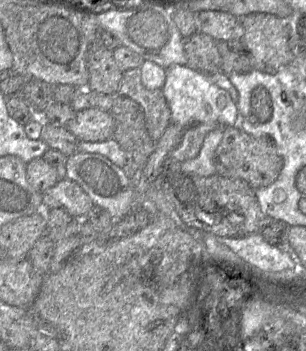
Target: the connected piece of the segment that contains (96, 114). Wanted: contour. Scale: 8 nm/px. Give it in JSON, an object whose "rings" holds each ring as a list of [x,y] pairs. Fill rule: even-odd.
{"rings":[[[93,107],[75,112],[66,128],[79,141],[103,142],[113,137],[114,119],[110,111]]]}

